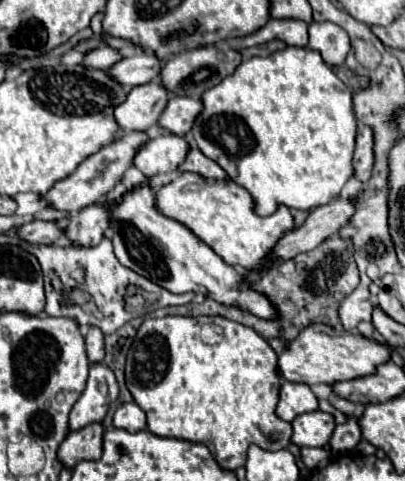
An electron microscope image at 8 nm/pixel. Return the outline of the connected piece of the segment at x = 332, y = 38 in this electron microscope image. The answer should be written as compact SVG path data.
M312 22L308 26L308 48L318 50L326 64L340 66L346 60L346 54L350 50L350 40L346 30L332 22Z

